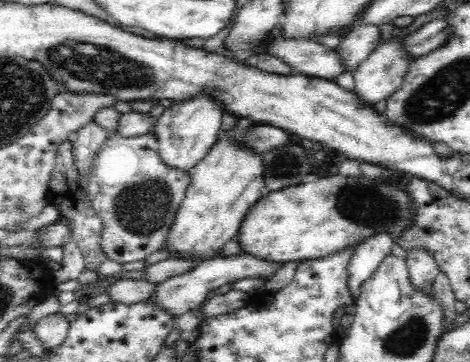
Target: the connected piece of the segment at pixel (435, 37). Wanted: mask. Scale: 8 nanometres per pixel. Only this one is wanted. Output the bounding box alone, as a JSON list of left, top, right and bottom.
[405,17,450,59]

